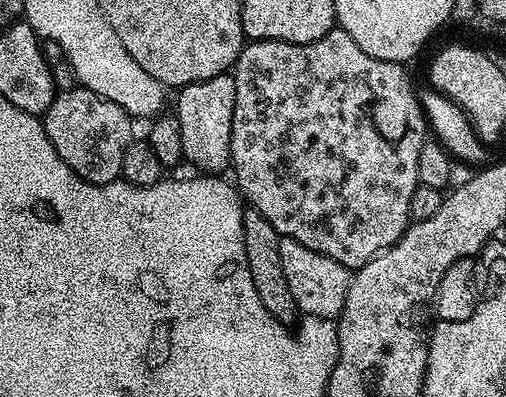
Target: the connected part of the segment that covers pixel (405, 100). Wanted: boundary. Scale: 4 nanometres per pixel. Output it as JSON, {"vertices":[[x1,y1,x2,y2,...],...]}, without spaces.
{"vertices":[[334,27,327,35,323,35,323,39,315,39,311,43,303,43,302,45,287,43,286,41,249,41,242,49,236,65,231,70,231,75,235,79,235,115,233,116,233,130,231,131,229,160,231,162,231,173,237,176,236,188,251,208,259,211,259,215,263,215,263,219,267,219,267,223,271,223,271,227,275,227,275,231,282,237,295,239,299,243,303,243,303,247,311,247,311,251,319,251,319,255,327,255,331,259,335,259,335,263,343,263,351,271,361,269,372,257,377,257,384,249,392,247,411,224,410,209,412,197,419,186,419,151,423,151,423,143,427,140,427,120,421,102,418,100,418,90,413,89,413,81,409,78,409,73,405,69,408,68,396,61,374,59,371,55,367,55,367,51,363,51,363,47,359,47,359,43,355,43,355,39,351,39,351,35,347,35,347,31]]}

